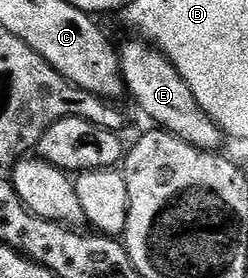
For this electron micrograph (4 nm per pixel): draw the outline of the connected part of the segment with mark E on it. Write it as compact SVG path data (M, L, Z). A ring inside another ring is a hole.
M130 38L126 45L121 45L122 77L126 83L129 99L138 103L138 108L150 120L155 120L157 127L170 132L176 138L188 142L188 146L196 146L205 152L218 152L221 149L224 133L216 121L207 114L200 102L196 102L196 94L188 90L188 82L180 78L166 55L153 44L141 39Z

